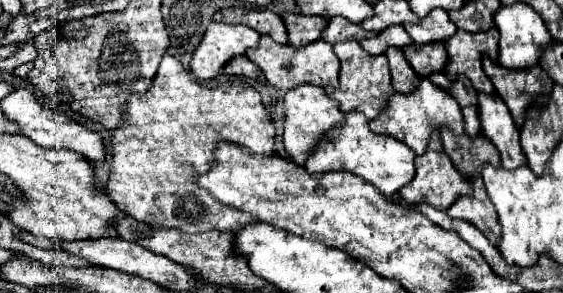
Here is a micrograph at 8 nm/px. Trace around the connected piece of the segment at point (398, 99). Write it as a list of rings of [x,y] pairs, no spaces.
[[[422,78],[420,84],[416,86],[416,90],[412,90],[410,94],[396,92],[388,100],[388,104],[382,108],[380,116],[370,120],[370,130],[378,132],[378,134],[388,132],[392,138],[398,138],[400,142],[410,146],[416,154],[422,154],[428,146],[430,132],[442,124],[450,126],[454,130],[454,134],[464,132],[464,122],[462,122],[462,112],[458,108],[458,102],[454,98],[450,98],[450,94],[446,94],[446,90],[434,86],[428,78]]]

